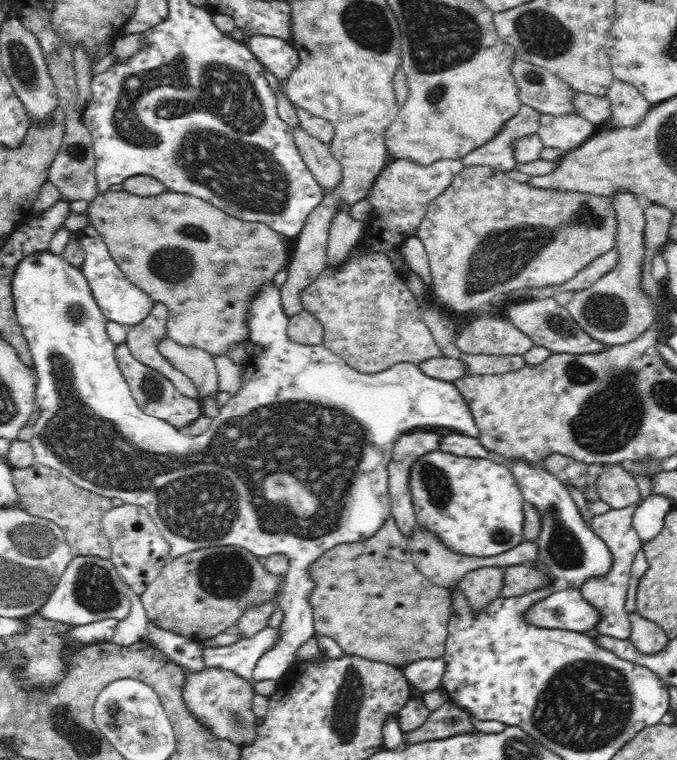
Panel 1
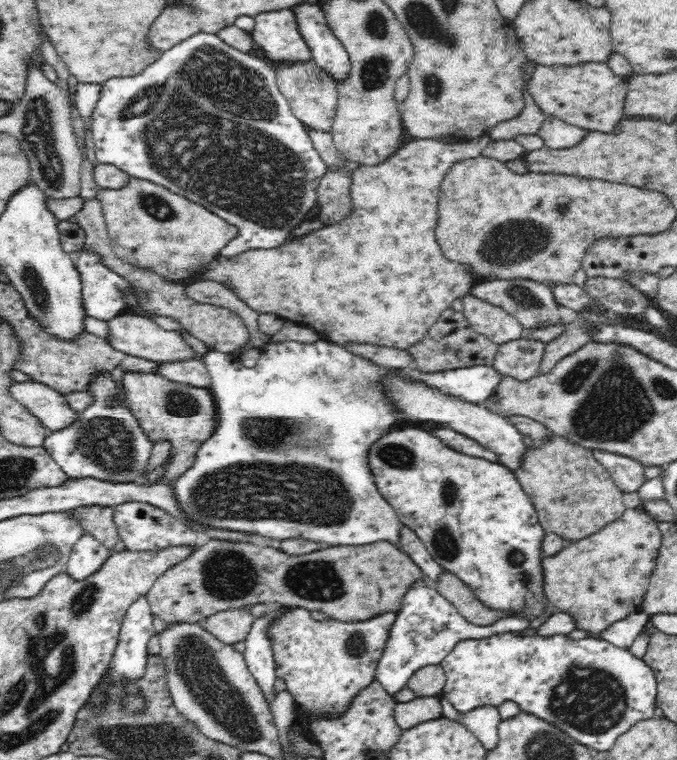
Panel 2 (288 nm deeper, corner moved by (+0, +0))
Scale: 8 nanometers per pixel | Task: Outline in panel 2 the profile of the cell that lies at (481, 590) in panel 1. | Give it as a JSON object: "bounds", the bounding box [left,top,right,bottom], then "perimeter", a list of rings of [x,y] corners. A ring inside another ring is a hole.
{"bounds":[436,572,506,628],"perimeter":[[[444,572],[440,578],[438,578],[438,586],[436,590],[450,602],[456,606],[456,610],[470,622],[470,624],[476,624],[480,628],[486,628],[486,626],[492,626],[496,624],[498,620],[502,620],[506,614],[500,612],[500,610],[494,610],[494,608],[488,608],[484,606],[478,596],[458,578],[454,576],[452,572]]]}

